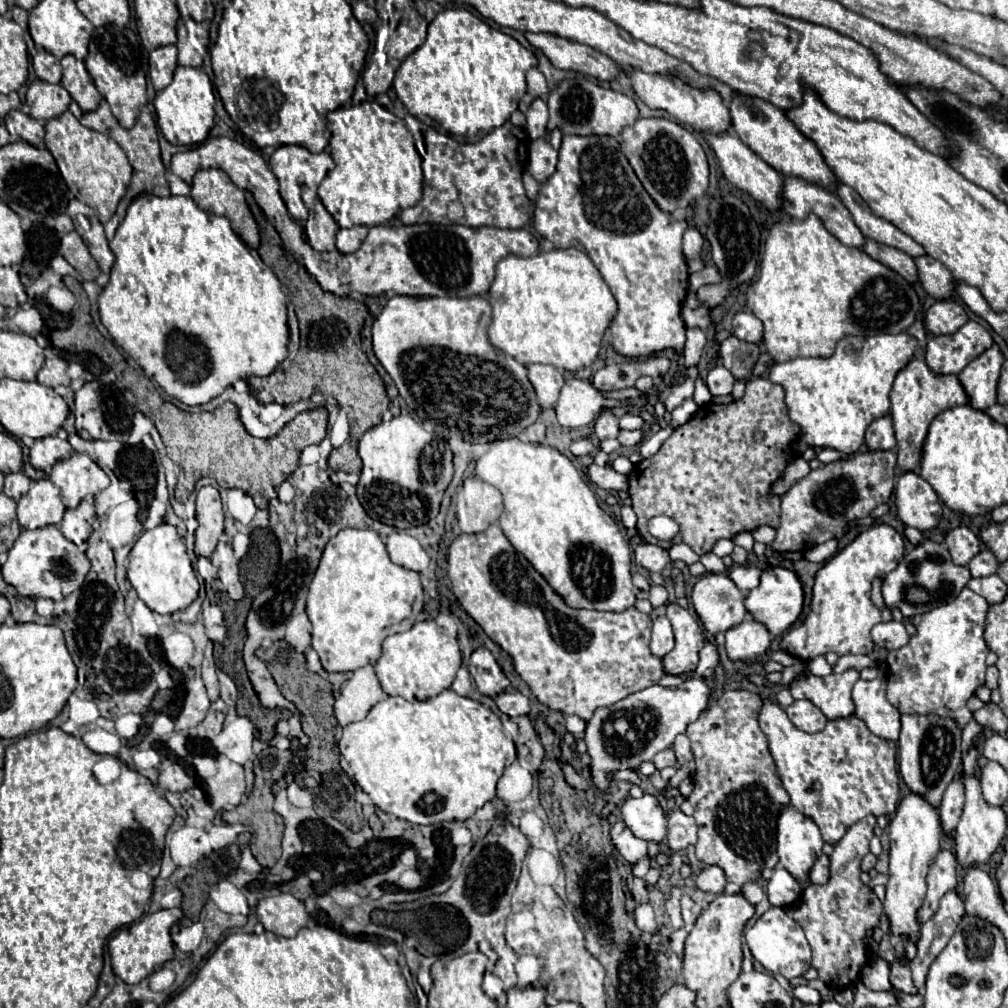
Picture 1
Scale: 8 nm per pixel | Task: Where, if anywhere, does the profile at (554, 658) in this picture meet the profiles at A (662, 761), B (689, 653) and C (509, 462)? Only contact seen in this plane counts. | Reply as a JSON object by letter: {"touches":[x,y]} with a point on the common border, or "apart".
{"A":"apart","B":{"touches":[661,666]},"C":{"touches":[549,584]}}

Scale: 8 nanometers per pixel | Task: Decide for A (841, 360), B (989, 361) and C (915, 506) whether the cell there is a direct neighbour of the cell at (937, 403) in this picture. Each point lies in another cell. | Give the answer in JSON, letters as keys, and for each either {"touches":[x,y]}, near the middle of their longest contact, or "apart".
{"A":{"touches":[893,382]},"B":{"touches":[963,388]},"C":{"touches":[908,471]}}

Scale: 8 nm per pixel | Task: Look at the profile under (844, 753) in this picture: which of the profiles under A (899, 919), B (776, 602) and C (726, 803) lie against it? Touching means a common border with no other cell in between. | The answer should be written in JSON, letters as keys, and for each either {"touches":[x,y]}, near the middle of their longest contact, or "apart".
{"A":{"touches":[896,805]},"B":"apart","C":{"touches":[771,754]}}

